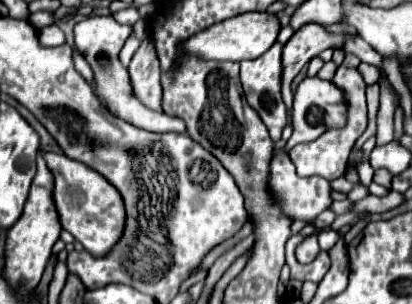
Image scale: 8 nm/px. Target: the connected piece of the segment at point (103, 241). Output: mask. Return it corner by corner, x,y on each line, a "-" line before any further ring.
43,151
42,155
48,162
48,168
54,172
54,200
62,228
68,230
90,254
98,258
110,254
110,250
118,244
118,238
122,238
126,224
124,202
118,188
106,182
106,178
96,174
90,166
66,158
66,154

